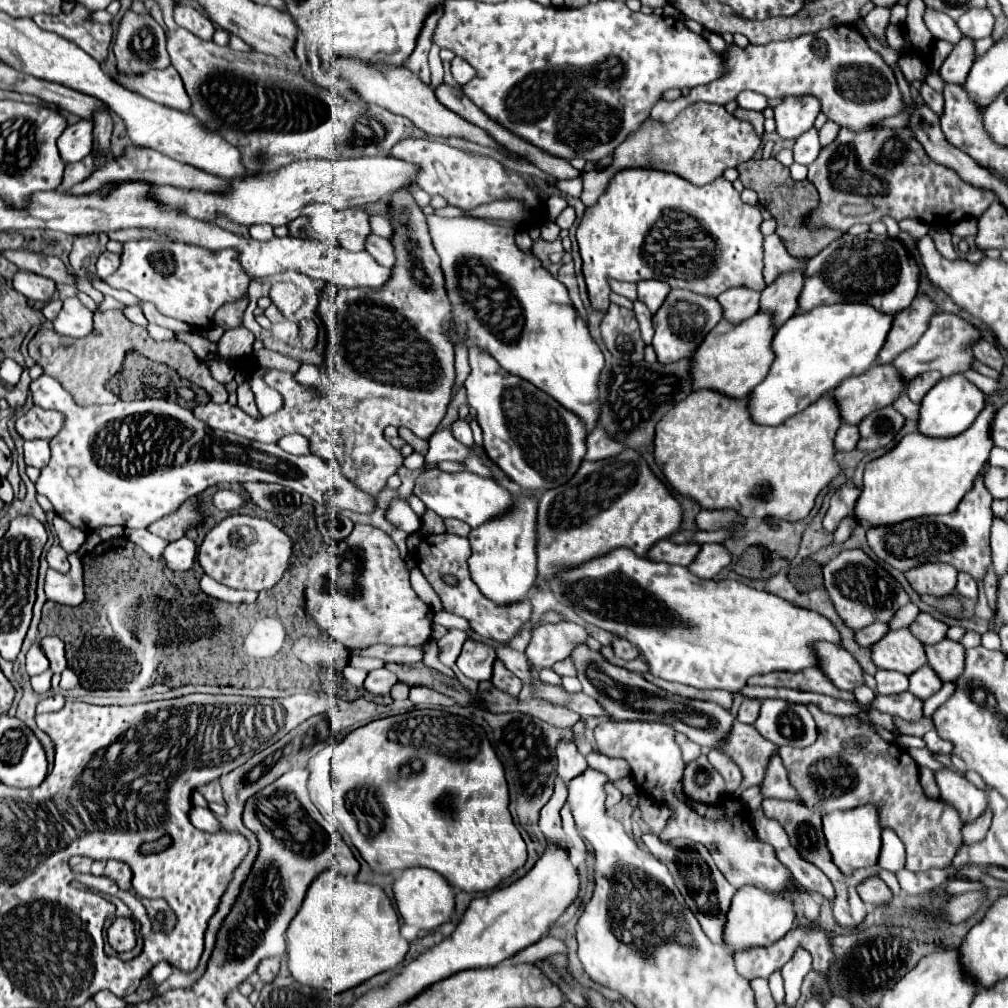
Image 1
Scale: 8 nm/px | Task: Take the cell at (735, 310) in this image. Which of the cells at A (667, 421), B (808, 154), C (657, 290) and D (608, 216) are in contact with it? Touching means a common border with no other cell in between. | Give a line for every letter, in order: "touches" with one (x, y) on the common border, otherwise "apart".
A: apart
B: apart
C: apart
D: touches (739, 286)

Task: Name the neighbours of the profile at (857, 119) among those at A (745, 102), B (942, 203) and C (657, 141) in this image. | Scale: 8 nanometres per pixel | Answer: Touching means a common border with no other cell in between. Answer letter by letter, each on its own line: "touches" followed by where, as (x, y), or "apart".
A: touches (752, 91)
B: touches (856, 130)
C: touches (686, 107)

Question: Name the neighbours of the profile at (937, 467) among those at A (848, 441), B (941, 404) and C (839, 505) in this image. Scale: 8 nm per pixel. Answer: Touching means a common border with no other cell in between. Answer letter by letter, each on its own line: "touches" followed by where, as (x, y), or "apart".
A: apart
B: touches (953, 435)
C: touches (856, 502)

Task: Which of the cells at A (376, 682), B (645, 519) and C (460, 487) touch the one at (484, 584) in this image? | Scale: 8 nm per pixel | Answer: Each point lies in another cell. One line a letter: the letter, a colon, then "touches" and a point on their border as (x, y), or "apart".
A: apart
B: touches (536, 539)
C: touches (497, 517)

